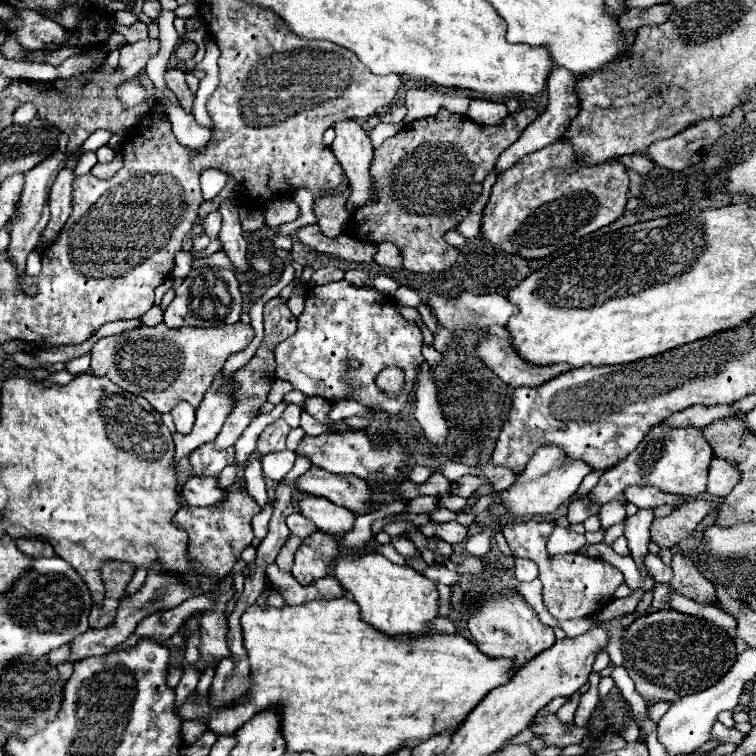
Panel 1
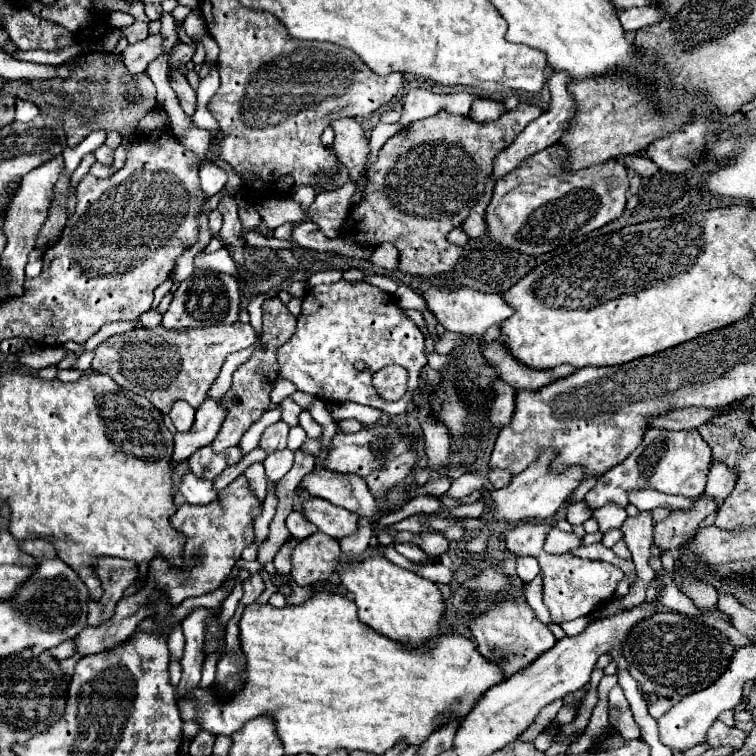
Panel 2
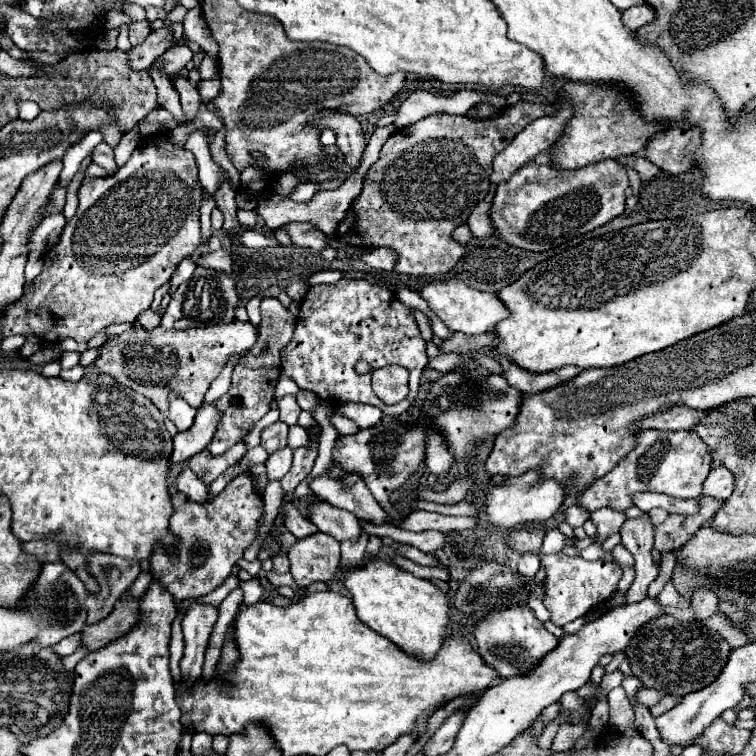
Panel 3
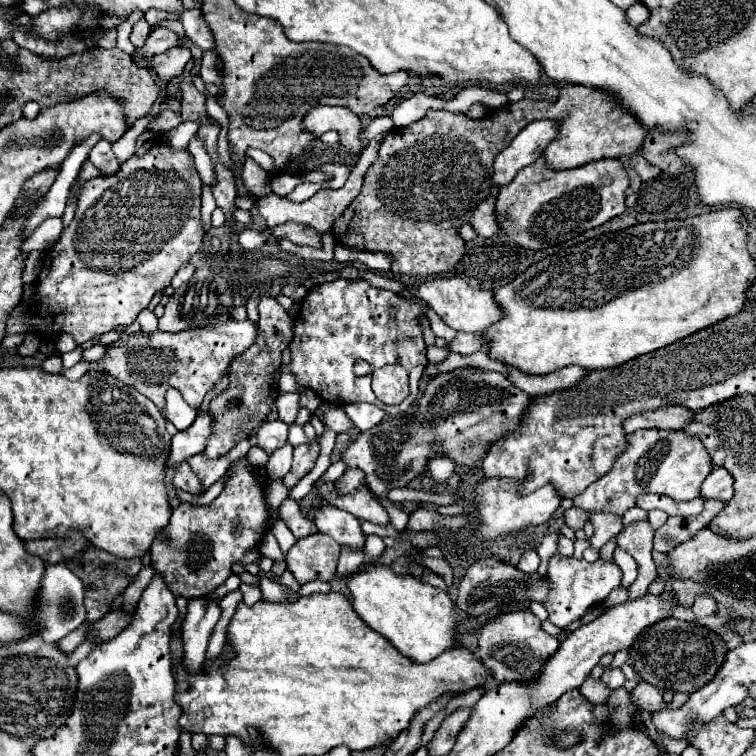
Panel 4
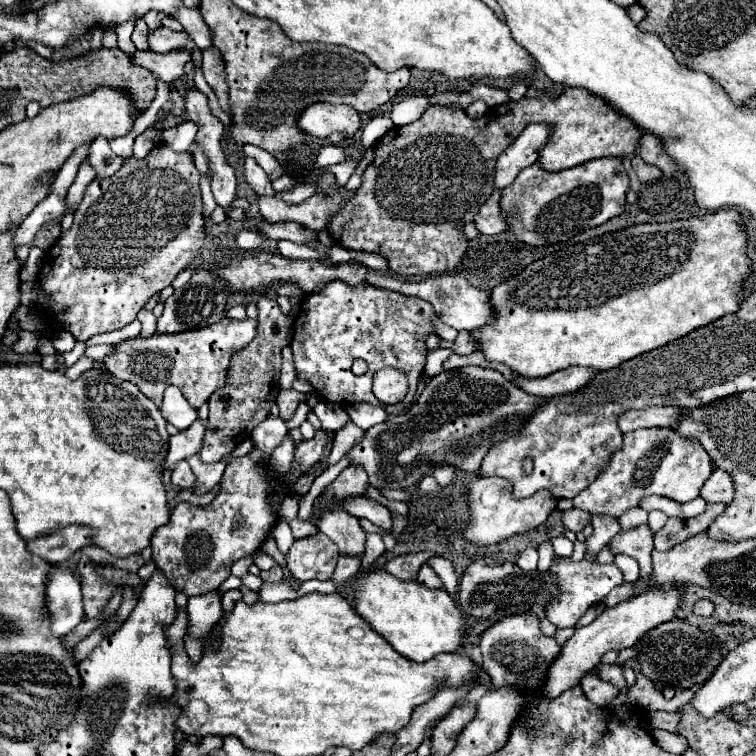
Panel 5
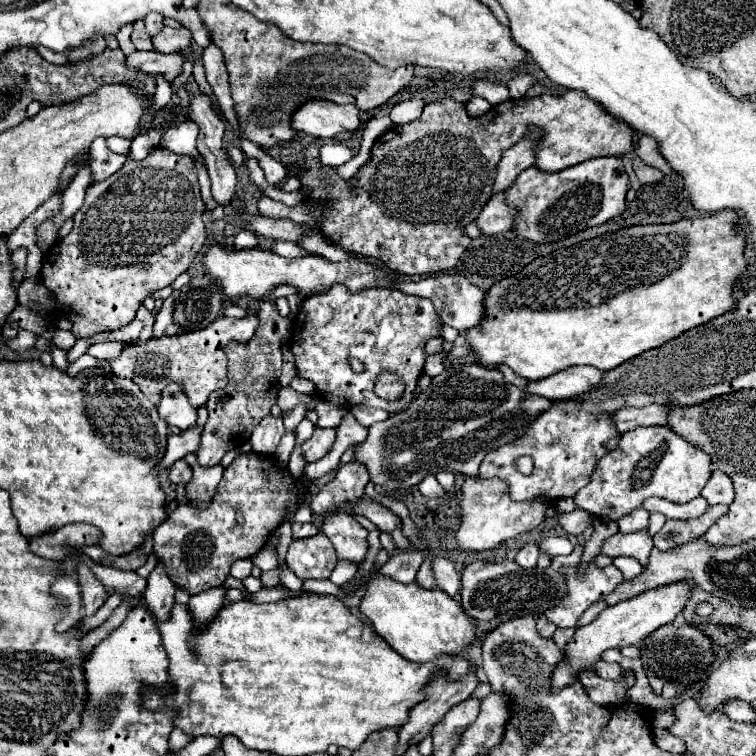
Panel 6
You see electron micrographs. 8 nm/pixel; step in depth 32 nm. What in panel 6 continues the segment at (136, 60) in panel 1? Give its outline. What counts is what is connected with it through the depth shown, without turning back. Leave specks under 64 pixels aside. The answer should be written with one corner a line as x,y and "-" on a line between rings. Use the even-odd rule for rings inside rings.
164,26
162,32
152,38
152,42
154,42
156,52
162,52
162,54
180,52
180,50
186,50
190,46
192,32
188,32
188,28
184,28
184,26
180,26
180,28

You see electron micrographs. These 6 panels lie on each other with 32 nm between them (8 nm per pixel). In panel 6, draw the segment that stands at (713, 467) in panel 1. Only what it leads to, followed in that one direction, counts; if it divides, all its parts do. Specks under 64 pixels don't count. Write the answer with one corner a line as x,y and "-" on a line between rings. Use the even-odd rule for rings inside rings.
714,470
708,484
702,490
702,498
708,500
708,504
732,504
734,500
734,486
732,480
720,470

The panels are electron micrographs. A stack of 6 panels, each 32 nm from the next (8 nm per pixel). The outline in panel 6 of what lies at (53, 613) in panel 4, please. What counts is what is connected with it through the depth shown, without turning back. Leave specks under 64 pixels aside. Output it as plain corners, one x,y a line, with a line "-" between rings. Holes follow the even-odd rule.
60,576
56,582
54,582
54,588
52,588
54,594
58,594
60,598
68,598
68,618
60,620
58,622
58,630
64,632
68,630
70,626
76,624
76,620
80,620
80,586
76,582
76,578
72,576

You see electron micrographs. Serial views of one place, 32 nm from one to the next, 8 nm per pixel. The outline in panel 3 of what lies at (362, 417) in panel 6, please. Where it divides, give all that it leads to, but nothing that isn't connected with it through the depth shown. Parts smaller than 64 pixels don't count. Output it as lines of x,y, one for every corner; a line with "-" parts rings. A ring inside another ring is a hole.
354,402
340,404
338,410
340,410
340,414
348,416
350,420
354,420
360,430
372,428
374,424
378,424
380,418
382,418
382,414
384,414
384,412
382,412
380,408
376,408
376,406
370,406
370,404
354,404

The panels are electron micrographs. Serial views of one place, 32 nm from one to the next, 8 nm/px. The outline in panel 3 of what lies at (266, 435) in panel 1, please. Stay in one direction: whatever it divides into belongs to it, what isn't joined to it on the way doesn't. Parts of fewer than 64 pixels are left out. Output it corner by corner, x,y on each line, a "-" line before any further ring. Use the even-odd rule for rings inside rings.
274,422
274,424
270,424
270,426
266,426
266,428
262,430
260,446
262,446
268,454
272,454
272,452
276,452
276,450
280,450
280,448
286,446
286,436
288,436
288,424
284,424
284,422

